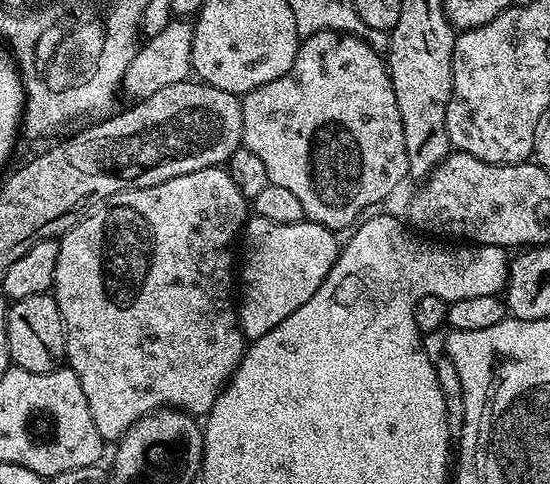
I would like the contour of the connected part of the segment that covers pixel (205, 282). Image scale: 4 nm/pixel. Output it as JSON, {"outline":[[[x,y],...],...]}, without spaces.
{"outline":[[[222,167],[212,169],[201,169],[200,171],[192,171],[188,175],[176,175],[176,179],[168,179],[164,183],[160,183],[156,187],[144,187],[143,189],[130,189],[127,193],[117,193],[115,197],[109,201],[97,206],[93,211],[86,214],[82,220],[77,221],[68,232],[63,233],[58,241],[58,254],[56,255],[56,275],[54,276],[54,288],[52,296],[56,299],[56,303],[60,307],[60,315],[62,321],[66,325],[66,360],[65,364],[76,375],[76,379],[80,379],[80,387],[84,387],[84,399],[88,399],[88,411],[92,411],[92,423],[96,423],[96,431],[100,431],[103,442],[114,443],[122,438],[125,433],[130,430],[134,422],[139,421],[142,417],[147,417],[149,413],[155,413],[157,409],[165,409],[173,407],[181,409],[183,413],[191,415],[205,415],[209,413],[210,408],[216,403],[218,394],[222,392],[222,386],[229,382],[230,377],[234,373],[234,368],[242,362],[242,354],[246,351],[248,344],[242,335],[242,328],[238,325],[238,314],[236,305],[233,300],[229,301],[230,288],[236,285],[236,242],[239,240],[240,234],[243,232],[244,226],[248,220],[248,199],[236,187],[236,183],[232,183],[232,175],[229,171]]]}

